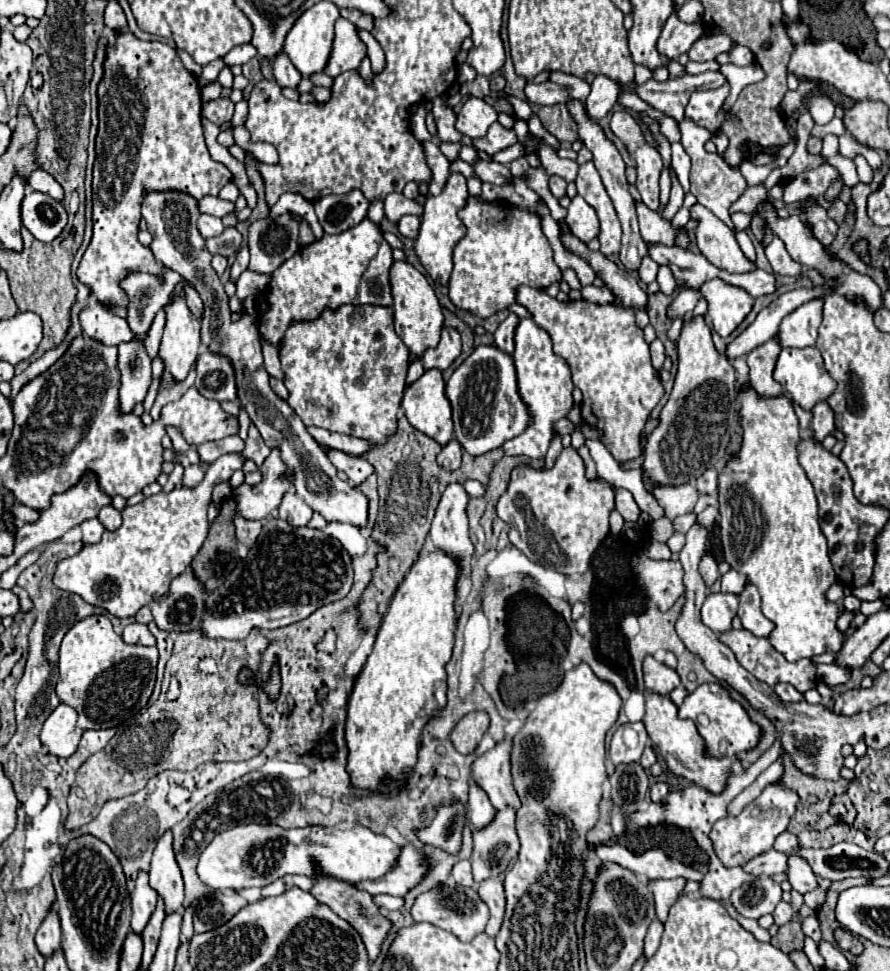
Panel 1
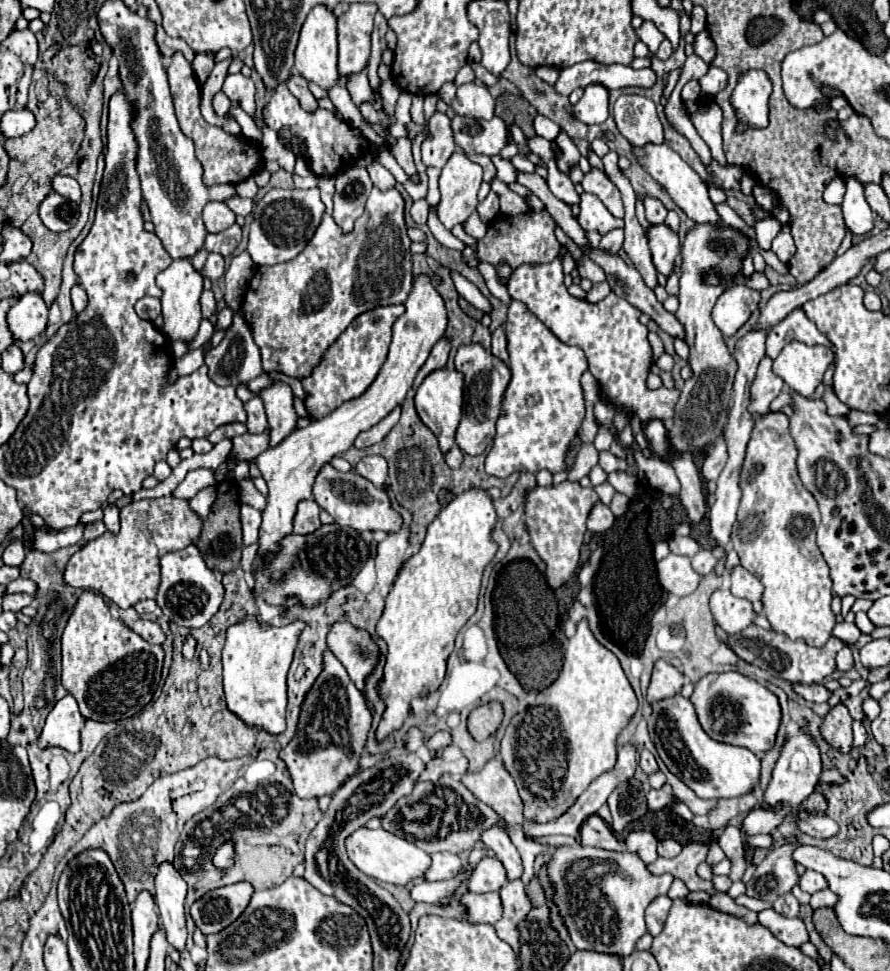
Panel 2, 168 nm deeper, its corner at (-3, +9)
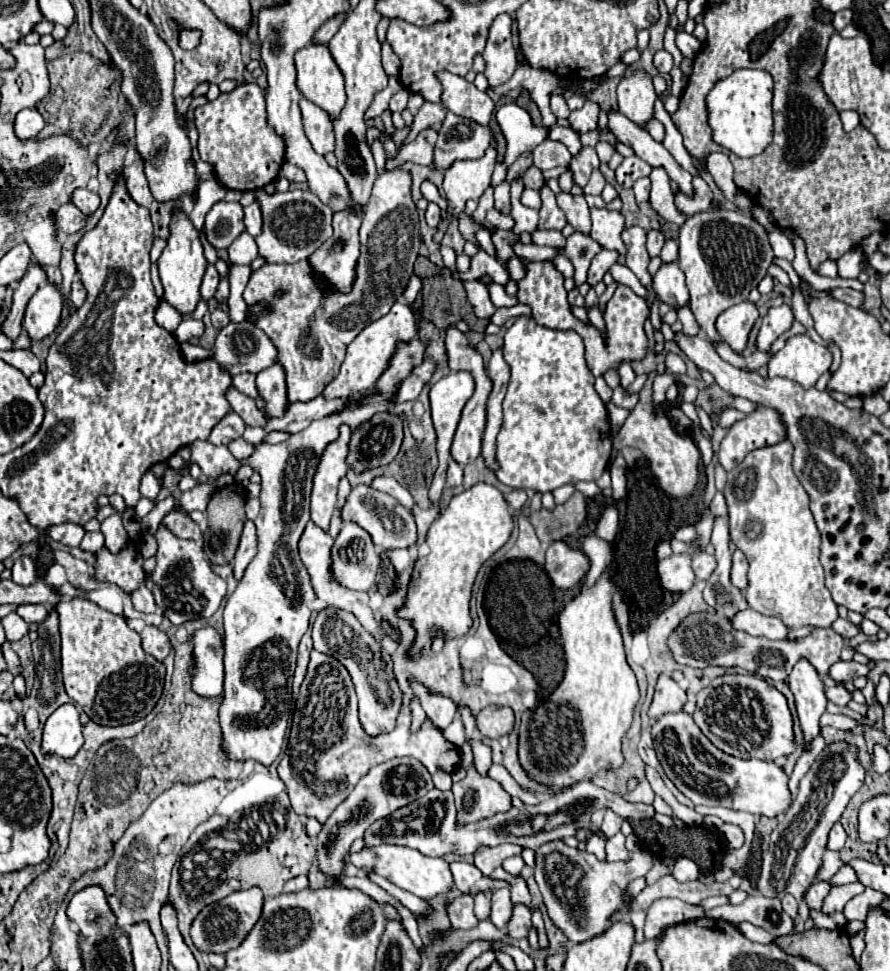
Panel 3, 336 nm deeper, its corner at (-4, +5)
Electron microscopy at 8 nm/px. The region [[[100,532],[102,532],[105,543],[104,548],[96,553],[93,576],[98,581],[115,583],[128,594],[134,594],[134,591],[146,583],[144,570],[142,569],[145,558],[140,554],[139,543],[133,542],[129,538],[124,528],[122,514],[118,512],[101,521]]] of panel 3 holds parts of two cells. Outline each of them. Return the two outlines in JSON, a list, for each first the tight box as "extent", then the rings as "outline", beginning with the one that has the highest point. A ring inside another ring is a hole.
[{"extent":[100,512,130,554],"outline":[[[118,512],[101,521],[100,532],[105,540],[104,547],[113,554],[118,554],[125,549],[128,540],[130,540],[124,528],[122,514]]]},{"extent":[93,539,146,594],"outline":[[[130,539],[125,549],[118,554],[110,553],[106,547],[98,551],[93,576],[98,581],[115,583],[128,594],[134,594],[146,583],[142,569],[144,561],[139,543]]]}]

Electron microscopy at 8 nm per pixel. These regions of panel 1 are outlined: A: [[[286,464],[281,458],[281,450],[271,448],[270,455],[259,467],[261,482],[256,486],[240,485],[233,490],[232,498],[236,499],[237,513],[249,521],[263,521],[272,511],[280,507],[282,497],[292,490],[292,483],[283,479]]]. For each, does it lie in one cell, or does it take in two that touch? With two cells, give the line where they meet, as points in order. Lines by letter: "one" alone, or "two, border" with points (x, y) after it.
A: one

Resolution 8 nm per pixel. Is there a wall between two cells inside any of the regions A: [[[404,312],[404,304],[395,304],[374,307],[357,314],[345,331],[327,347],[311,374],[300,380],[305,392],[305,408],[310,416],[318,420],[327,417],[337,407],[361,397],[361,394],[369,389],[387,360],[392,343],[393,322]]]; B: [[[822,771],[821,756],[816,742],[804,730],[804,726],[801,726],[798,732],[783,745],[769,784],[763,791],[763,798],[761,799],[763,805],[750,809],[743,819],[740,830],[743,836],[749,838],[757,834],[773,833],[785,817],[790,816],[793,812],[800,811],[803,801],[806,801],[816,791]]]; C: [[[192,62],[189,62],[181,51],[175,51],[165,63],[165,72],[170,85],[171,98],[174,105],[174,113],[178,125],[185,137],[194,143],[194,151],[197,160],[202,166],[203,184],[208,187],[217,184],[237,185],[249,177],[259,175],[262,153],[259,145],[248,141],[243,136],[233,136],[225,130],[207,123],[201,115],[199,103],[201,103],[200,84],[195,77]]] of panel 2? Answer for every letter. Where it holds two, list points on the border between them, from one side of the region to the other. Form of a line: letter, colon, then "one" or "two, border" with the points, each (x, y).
A: one
B: one
C: one

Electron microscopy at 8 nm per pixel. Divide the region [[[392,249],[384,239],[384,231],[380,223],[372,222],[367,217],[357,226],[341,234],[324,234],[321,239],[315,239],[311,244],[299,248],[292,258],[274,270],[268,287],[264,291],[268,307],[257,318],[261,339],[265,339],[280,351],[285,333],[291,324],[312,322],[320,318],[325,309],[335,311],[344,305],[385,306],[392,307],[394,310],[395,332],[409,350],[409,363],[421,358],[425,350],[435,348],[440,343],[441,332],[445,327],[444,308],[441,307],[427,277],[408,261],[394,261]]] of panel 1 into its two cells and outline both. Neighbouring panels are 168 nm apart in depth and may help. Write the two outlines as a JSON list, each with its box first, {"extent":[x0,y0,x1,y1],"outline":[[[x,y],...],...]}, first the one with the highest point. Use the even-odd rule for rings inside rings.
[{"extent":[257,218,394,350],"outline":[[[364,218],[357,226],[349,228],[341,234],[324,234],[321,239],[315,239],[311,244],[301,247],[298,252],[283,262],[271,275],[271,280],[264,291],[268,307],[257,318],[261,339],[265,339],[277,350],[283,346],[283,338],[291,324],[297,322],[312,322],[320,318],[322,312],[338,310],[344,305],[372,305],[391,307],[393,305],[390,283],[390,269],[394,264],[390,244],[384,239],[384,231],[380,223]]]},{"extent":[390,261,445,363],"outline":[[[398,261],[390,269],[394,310],[394,328],[398,337],[409,350],[409,363],[421,358],[425,350],[435,348],[440,343],[441,332],[445,327],[444,308],[441,307],[434,288],[424,274],[416,270],[408,261]]]}]

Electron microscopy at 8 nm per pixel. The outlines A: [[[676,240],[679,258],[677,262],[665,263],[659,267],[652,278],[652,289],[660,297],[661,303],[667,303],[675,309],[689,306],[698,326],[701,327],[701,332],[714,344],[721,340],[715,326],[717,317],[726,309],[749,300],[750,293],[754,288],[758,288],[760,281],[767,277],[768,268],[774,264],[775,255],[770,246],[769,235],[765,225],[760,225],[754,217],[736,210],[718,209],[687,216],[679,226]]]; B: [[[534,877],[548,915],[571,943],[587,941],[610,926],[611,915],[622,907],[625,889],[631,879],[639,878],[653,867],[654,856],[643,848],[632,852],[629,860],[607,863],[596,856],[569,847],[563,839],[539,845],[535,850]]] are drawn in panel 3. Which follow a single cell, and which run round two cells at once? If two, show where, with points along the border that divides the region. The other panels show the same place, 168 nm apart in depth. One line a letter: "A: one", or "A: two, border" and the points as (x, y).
A: two, border (677, 262), (684, 276), (689, 294), (689, 305)
B: one

